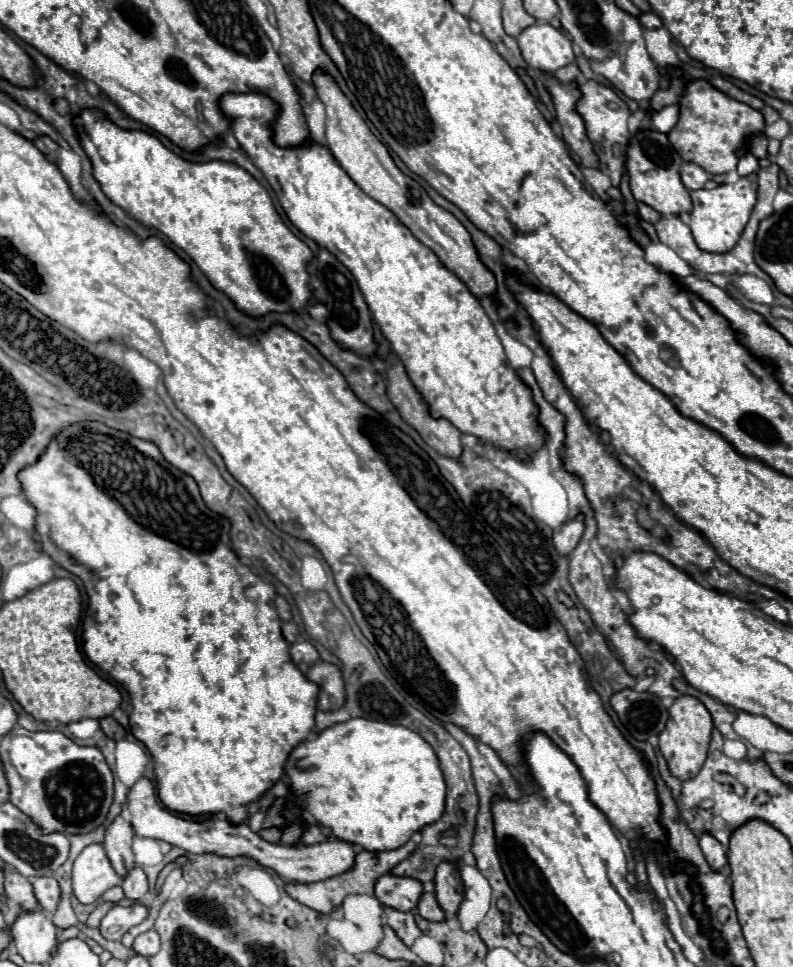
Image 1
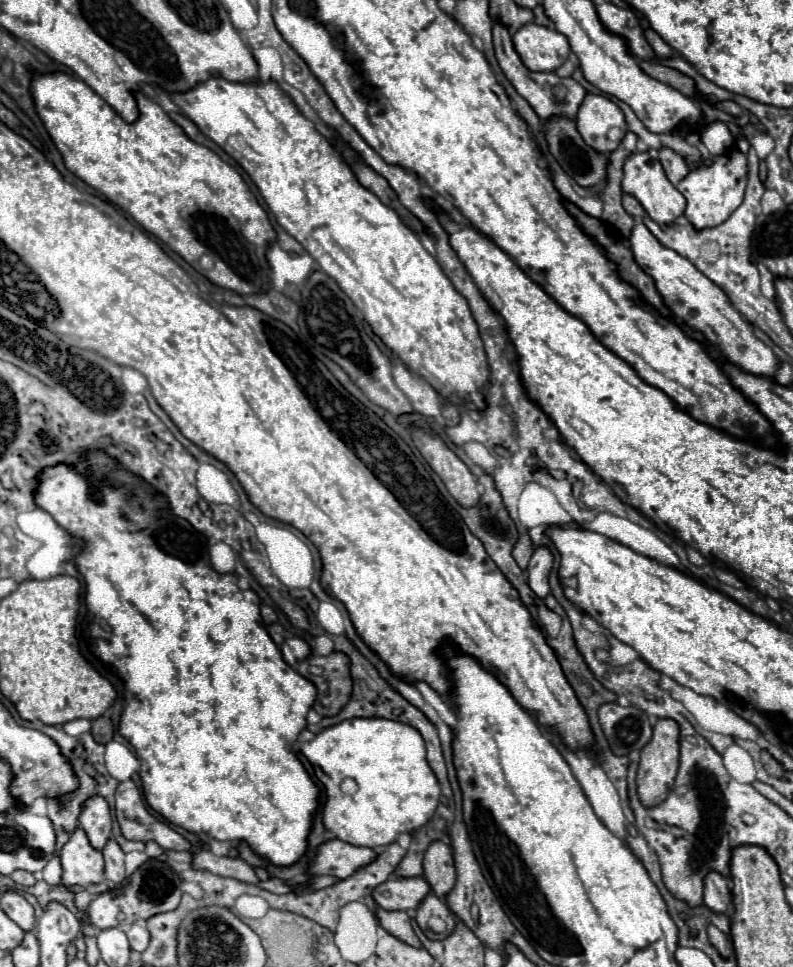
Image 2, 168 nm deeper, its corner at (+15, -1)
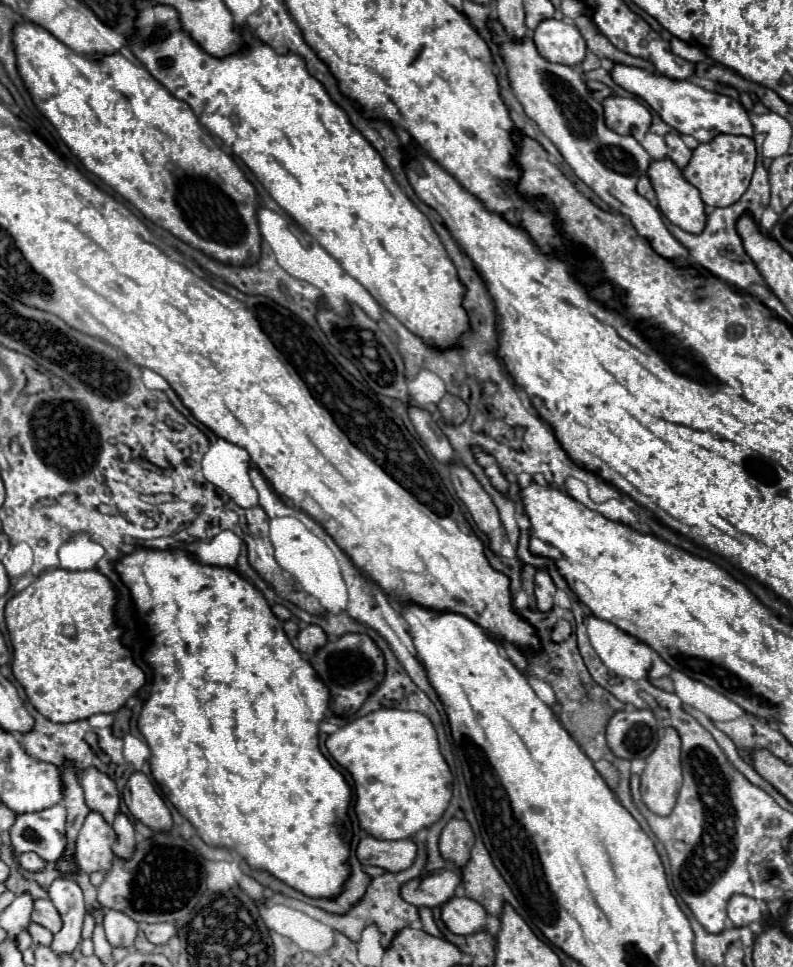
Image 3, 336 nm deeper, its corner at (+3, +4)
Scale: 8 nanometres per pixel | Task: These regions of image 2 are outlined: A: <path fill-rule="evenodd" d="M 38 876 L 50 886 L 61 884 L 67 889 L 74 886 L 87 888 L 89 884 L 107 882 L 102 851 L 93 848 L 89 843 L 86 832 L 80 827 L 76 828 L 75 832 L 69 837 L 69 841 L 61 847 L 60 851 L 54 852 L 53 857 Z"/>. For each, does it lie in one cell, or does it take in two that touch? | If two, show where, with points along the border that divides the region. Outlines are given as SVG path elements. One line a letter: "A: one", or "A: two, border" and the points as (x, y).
A: two, border (58, 851), (62, 869), (61, 883)

